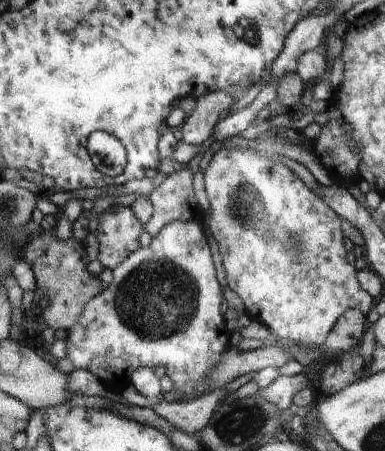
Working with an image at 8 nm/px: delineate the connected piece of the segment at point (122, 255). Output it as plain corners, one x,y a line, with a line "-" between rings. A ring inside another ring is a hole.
118,206
115,212
109,210
99,218
96,234
100,244
99,259
110,270
114,270
139,247
138,238
144,225
131,207

